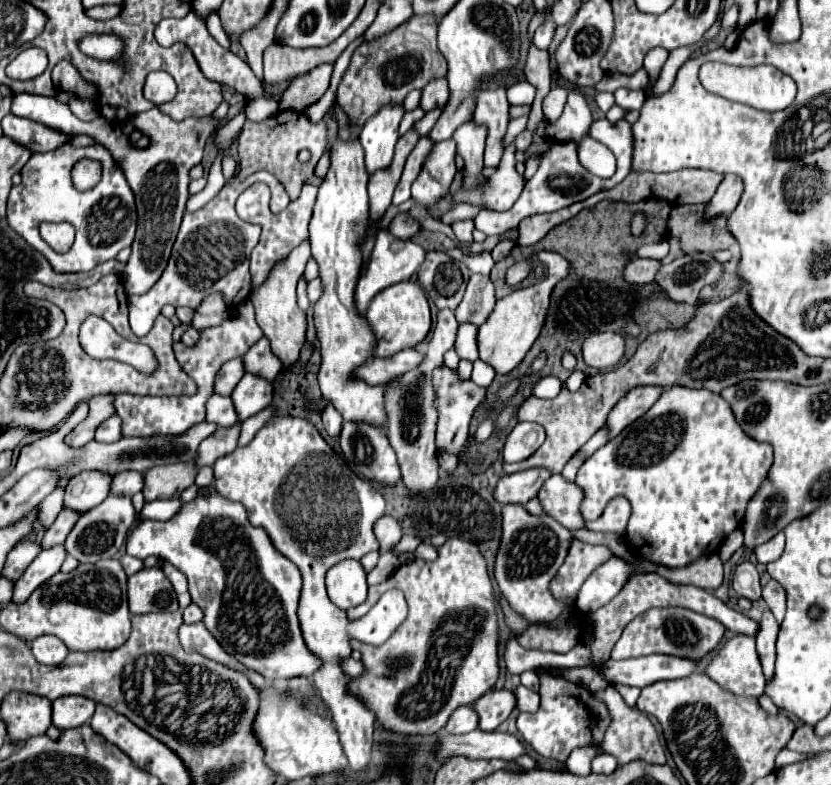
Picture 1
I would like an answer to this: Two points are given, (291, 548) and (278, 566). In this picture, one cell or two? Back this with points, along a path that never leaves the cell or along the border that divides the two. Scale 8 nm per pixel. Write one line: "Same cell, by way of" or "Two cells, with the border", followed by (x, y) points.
Two cells, with the border (248, 515), (249, 521), (254, 526), (262, 527), (269, 534), (274, 548), (282, 556), (292, 561), (301, 572), (302, 589), (298, 600), (298, 617)

